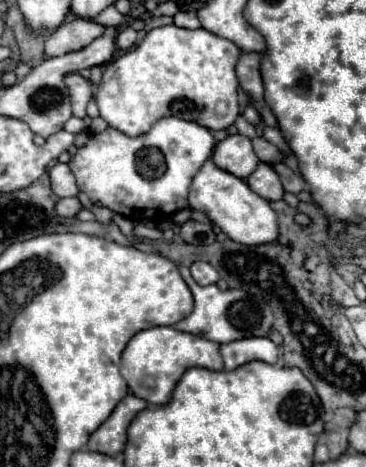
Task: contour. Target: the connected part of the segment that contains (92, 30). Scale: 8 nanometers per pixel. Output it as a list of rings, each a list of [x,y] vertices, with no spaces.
[[[73,20],[67,24],[61,24],[57,30],[53,30],[47,40],[45,40],[45,54],[49,58],[53,56],[63,56],[67,52],[75,52],[81,50],[85,46],[89,46],[95,38],[99,38],[103,34],[103,26],[87,22],[87,20]]]

